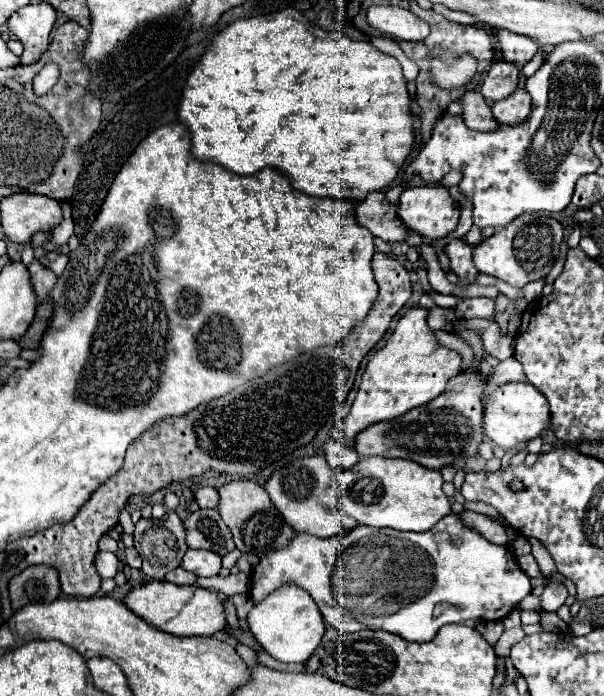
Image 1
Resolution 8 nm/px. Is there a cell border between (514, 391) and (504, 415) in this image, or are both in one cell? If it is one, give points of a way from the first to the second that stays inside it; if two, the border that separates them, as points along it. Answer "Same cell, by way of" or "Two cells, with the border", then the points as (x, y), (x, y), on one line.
Same cell, by way of (496, 407)

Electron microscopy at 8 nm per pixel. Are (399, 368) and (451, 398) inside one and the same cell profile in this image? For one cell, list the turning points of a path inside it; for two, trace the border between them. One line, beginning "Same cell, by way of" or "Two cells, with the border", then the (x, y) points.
Two cells, with the border (383, 422), (396, 420), (412, 409), (424, 406), (431, 402), (431, 400), (438, 398), (447, 389), (447, 384), (462, 371)

